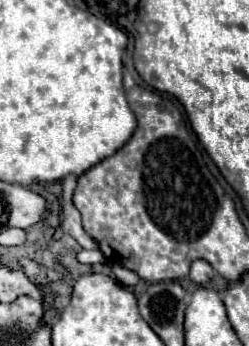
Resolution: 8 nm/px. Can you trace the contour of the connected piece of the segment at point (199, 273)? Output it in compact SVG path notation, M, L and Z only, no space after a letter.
M194 260L192 268L190 268L190 280L198 286L206 286L214 276L214 270L208 262L204 260Z

